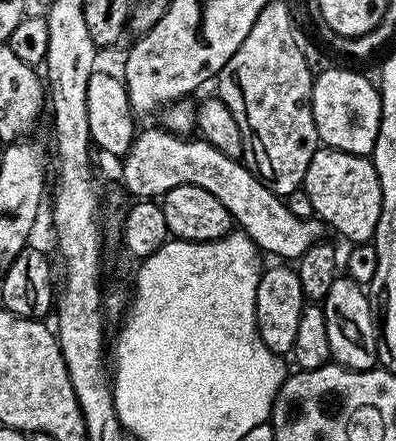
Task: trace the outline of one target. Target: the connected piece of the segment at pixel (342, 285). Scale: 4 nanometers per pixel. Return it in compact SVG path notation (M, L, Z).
M346 274L340 275L333 282L329 294L322 300L321 307L325 314L325 330L329 334L332 361L343 368L352 368L358 372L368 372L376 367L379 362L377 330L364 285L353 282Z

